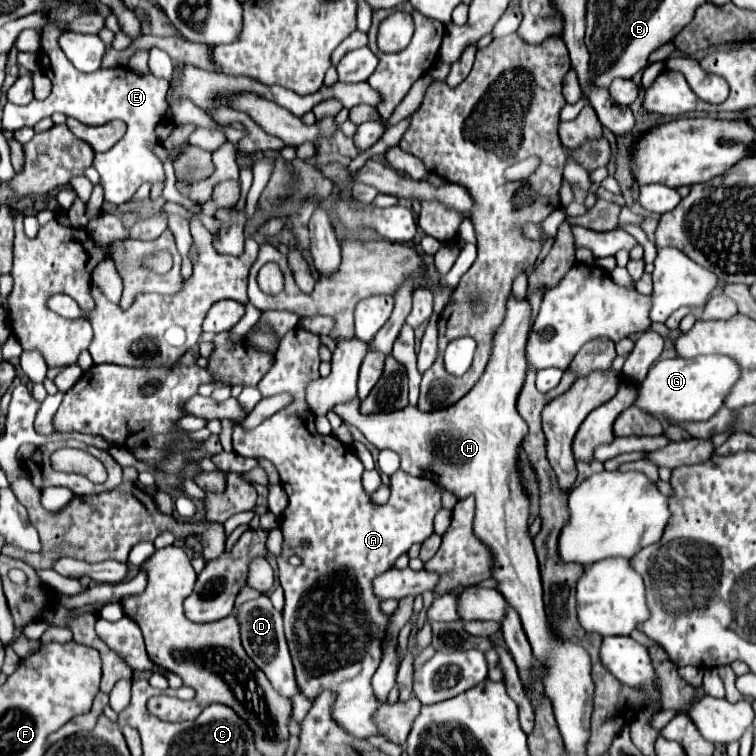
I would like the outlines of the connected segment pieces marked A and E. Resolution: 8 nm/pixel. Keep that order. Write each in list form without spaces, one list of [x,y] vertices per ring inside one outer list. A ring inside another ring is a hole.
[[[303,328],[291,330],[279,344],[275,354],[273,368],[261,378],[257,384],[263,390],[263,398],[289,392],[293,402],[275,412],[263,424],[259,424],[251,432],[243,432],[240,425],[233,428],[233,450],[247,458],[269,458],[281,476],[281,486],[289,496],[289,506],[283,512],[281,530],[289,544],[299,544],[307,540],[307,548],[293,548],[285,550],[279,558],[279,582],[285,590],[285,630],[287,630],[287,644],[293,658],[297,686],[303,696],[311,702],[321,694],[321,690],[337,692],[337,702],[333,702],[333,720],[341,724],[343,730],[349,730],[355,738],[369,738],[381,734],[373,724],[373,712],[381,706],[375,700],[371,688],[371,676],[375,674],[381,662],[381,640],[385,640],[385,626],[387,614],[379,610],[379,598],[373,596],[371,580],[377,574],[389,570],[395,560],[407,552],[415,542],[423,542],[427,536],[433,534],[433,518],[441,510],[441,494],[433,490],[433,482],[425,478],[415,478],[397,470],[391,476],[391,498],[383,506],[375,506],[373,500],[365,494],[361,486],[363,462],[334,435],[323,436],[315,430],[315,414],[309,410],[305,402],[305,386],[319,378],[319,336],[305,332]],[[297,554],[303,558],[301,566],[291,566],[285,562],[287,556]]]
[[[45,26],[43,28],[43,44],[41,44],[41,52],[39,52],[39,60],[43,64],[43,68],[47,70],[45,74],[51,76],[51,82],[53,82],[53,90],[51,94],[45,98],[45,100],[33,100],[31,104],[27,106],[15,106],[11,102],[5,104],[5,110],[3,110],[3,130],[19,130],[23,126],[35,126],[39,120],[55,114],[55,112],[63,112],[71,118],[77,118],[79,122],[85,122],[85,124],[103,124],[103,122],[109,122],[113,118],[119,118],[123,122],[127,122],[127,136],[123,136],[123,140],[119,140],[115,144],[113,150],[105,152],[105,154],[95,154],[95,160],[93,160],[93,166],[95,170],[101,174],[101,186],[105,188],[105,202],[109,204],[125,204],[127,200],[133,198],[133,194],[137,192],[137,188],[143,184],[143,182],[165,182],[165,172],[163,172],[163,166],[159,162],[159,158],[149,150],[149,142],[157,142],[155,138],[155,128],[165,120],[165,112],[167,112],[167,102],[165,102],[165,94],[169,90],[169,82],[163,80],[163,78],[155,78],[153,74],[143,74],[143,76],[137,76],[133,72],[129,72],[127,68],[109,68],[105,72],[93,72],[93,74],[85,74],[85,72],[79,72],[69,60],[67,56],[63,54],[63,50],[57,46],[57,38],[63,34],[63,30],[59,30],[57,26]]]

